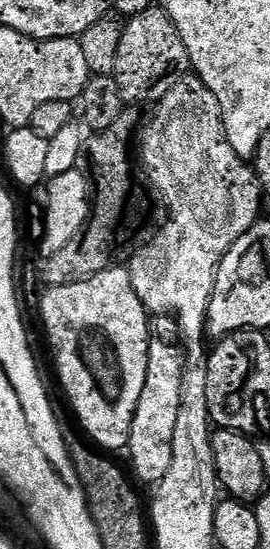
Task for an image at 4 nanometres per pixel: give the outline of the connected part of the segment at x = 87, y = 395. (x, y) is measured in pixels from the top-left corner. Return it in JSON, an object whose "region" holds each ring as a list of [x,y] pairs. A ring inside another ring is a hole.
{"region":[[[110,270],[98,272],[84,280],[76,281],[74,284],[60,285],[58,287],[47,287],[42,293],[42,318],[40,318],[40,328],[50,328],[50,340],[54,340],[53,352],[58,352],[58,365],[53,368],[62,368],[62,379],[66,380],[66,388],[70,388],[70,395],[74,396],[74,402],[68,406],[69,411],[78,408],[82,412],[82,420],[86,420],[86,428],[90,428],[87,437],[95,441],[98,432],[102,432],[102,437],[109,441],[116,432],[114,422],[114,411],[116,410],[117,398],[113,400],[102,400],[102,392],[98,392],[98,380],[90,376],[90,368],[86,368],[86,352],[82,352],[82,340],[74,336],[74,332],[86,332],[86,328],[106,328],[110,336],[114,336],[114,343],[111,345],[117,353],[117,363],[123,361],[135,361],[141,365],[149,354],[149,342],[147,339],[146,319],[148,313],[141,307],[134,293],[130,291],[125,279],[117,280]]]}

